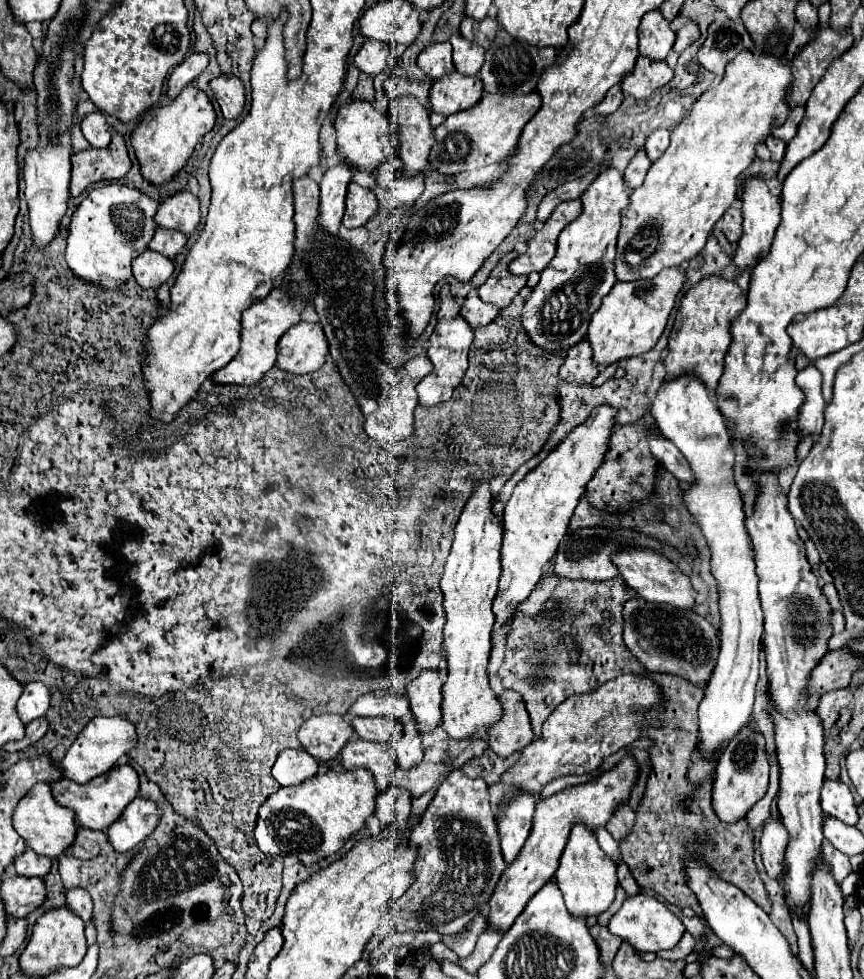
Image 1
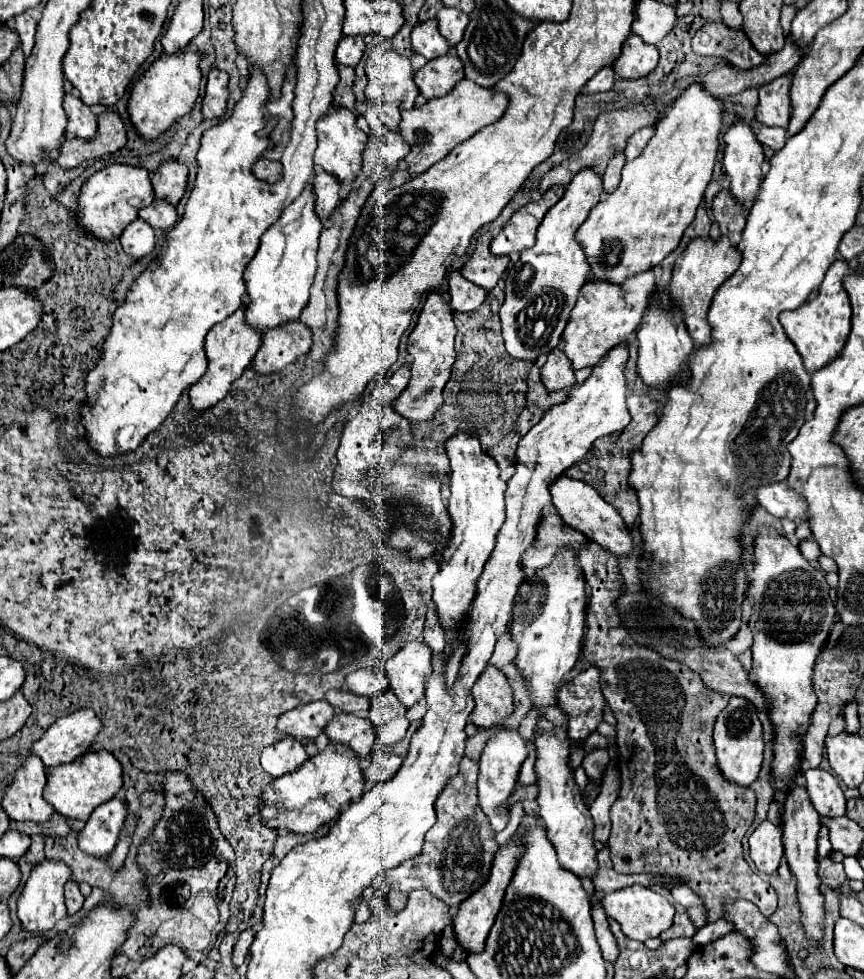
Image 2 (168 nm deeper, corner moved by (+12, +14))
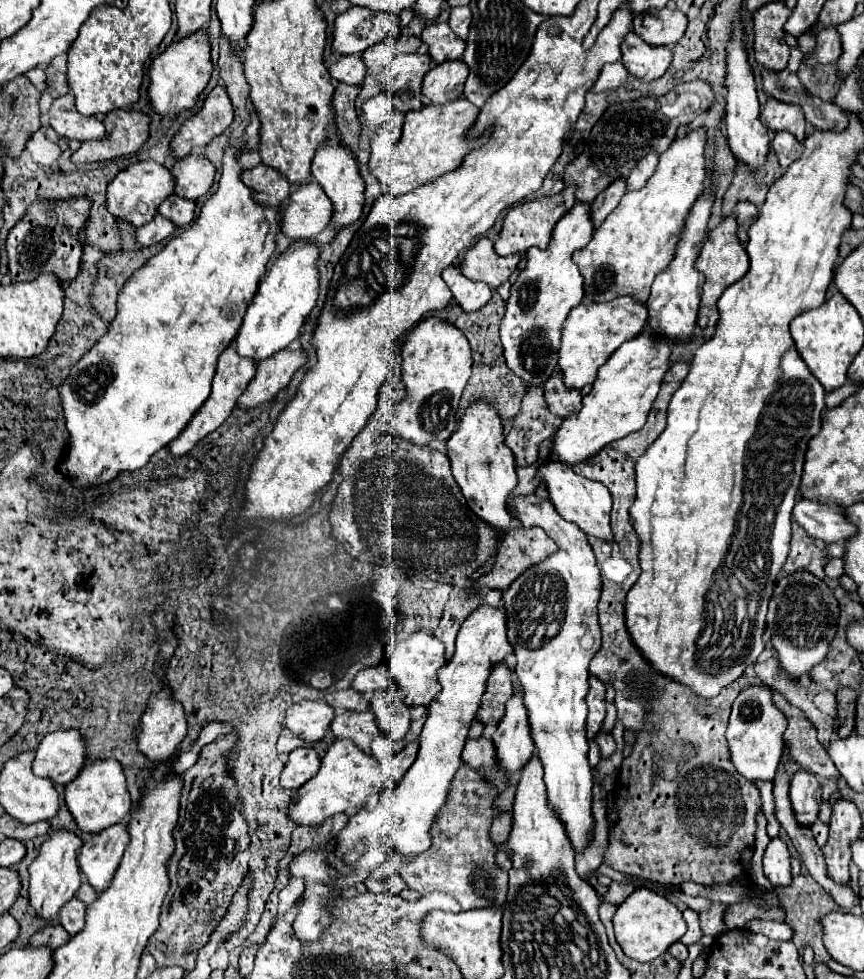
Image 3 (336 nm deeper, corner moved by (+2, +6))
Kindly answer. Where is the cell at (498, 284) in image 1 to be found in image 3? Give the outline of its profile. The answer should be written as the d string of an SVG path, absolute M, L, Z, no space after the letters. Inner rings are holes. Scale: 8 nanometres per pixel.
M482 237L472 249L466 251L460 263L460 273L472 281L484 281L490 289L496 289L510 277L518 263L520 255L500 257L494 253L492 241L488 237Z

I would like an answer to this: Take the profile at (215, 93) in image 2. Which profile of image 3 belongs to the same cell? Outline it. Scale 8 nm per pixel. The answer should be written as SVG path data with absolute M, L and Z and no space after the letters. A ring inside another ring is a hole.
M214 87L204 99L202 109L184 121L178 133L170 141L170 155L182 159L192 153L194 147L206 147L214 137L224 133L232 123L234 109L224 87Z

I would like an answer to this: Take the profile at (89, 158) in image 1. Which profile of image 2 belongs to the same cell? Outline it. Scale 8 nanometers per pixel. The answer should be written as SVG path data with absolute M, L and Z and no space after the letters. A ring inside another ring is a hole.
M114 111L98 117L98 131L92 139L66 139L60 149L58 165L62 169L74 169L84 161L112 155L126 145L126 129Z

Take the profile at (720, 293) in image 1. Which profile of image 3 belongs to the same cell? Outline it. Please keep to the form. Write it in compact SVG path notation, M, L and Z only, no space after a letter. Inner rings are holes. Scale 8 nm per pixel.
M728 215L724 217L710 233L708 239L702 245L700 257L696 261L696 269L702 271L706 275L706 283L704 283L704 293L702 293L702 301L700 301L700 311L698 311L698 327L712 331L716 327L718 321L718 307L716 301L720 299L720 295L724 293L726 287L730 287L732 283L736 283L742 275L746 275L748 271L748 253L746 249L740 245L738 235L736 235L736 217Z

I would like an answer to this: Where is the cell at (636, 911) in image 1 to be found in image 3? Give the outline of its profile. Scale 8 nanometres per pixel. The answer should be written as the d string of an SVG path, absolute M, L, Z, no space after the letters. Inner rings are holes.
M640 887L624 903L620 903L614 915L614 929L616 929L616 939L626 957L646 963L666 953L672 943L680 941L680 937L686 933L686 921L682 917L682 911L666 897L646 887Z

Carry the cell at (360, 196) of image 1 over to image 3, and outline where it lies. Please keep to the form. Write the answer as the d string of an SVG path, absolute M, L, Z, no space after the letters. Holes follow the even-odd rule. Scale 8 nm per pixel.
M304 185L290 193L288 205L280 211L280 233L288 239L312 239L328 227L332 217L332 203L316 185Z

